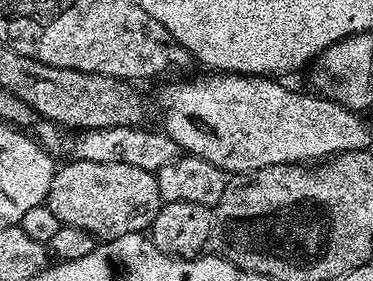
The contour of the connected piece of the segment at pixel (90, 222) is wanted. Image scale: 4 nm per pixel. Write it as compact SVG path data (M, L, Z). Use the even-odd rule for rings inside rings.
M74 158L72 162L63 165L61 163L56 168L47 200L47 206L61 225L86 231L97 241L108 241L148 232L163 202L159 193L159 181L154 172L135 169L135 165L119 165L115 161L87 161Z

